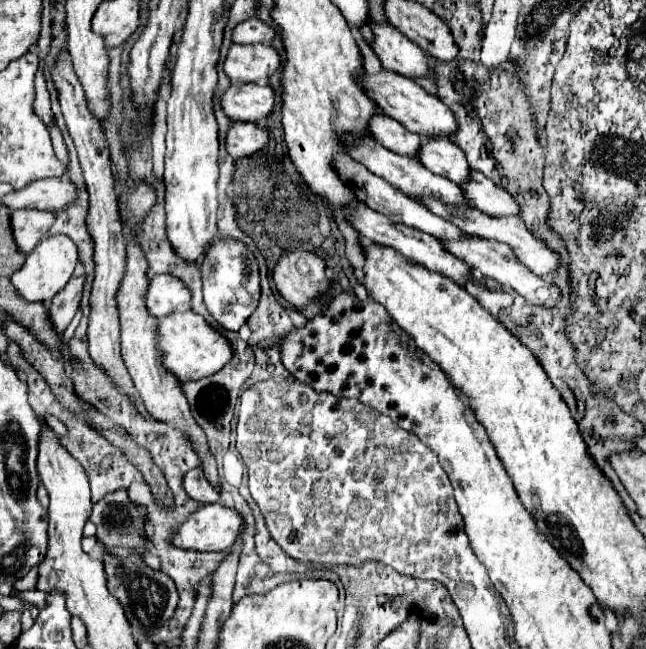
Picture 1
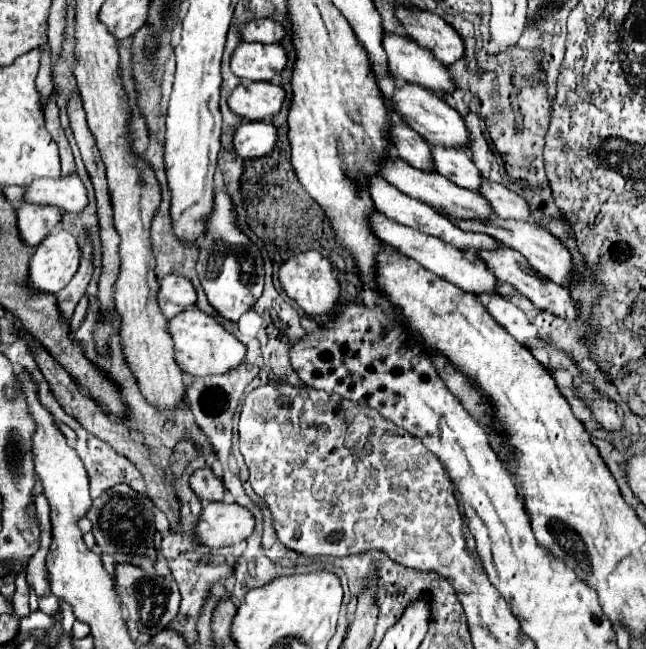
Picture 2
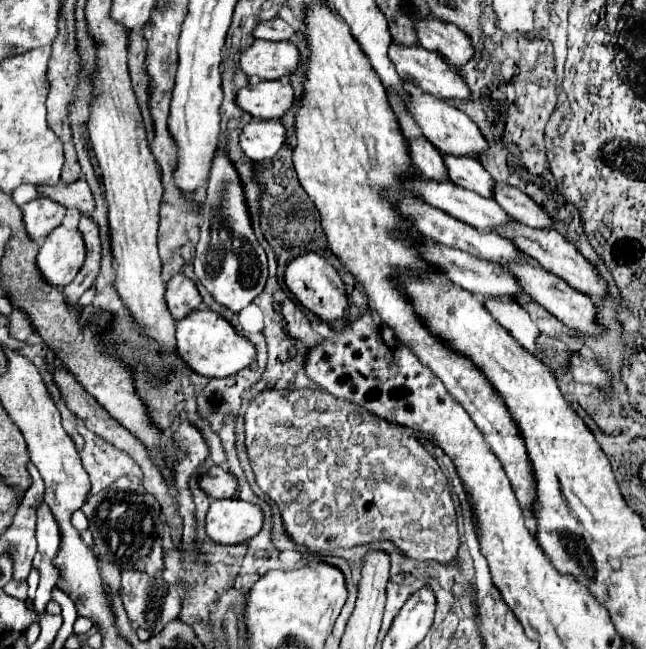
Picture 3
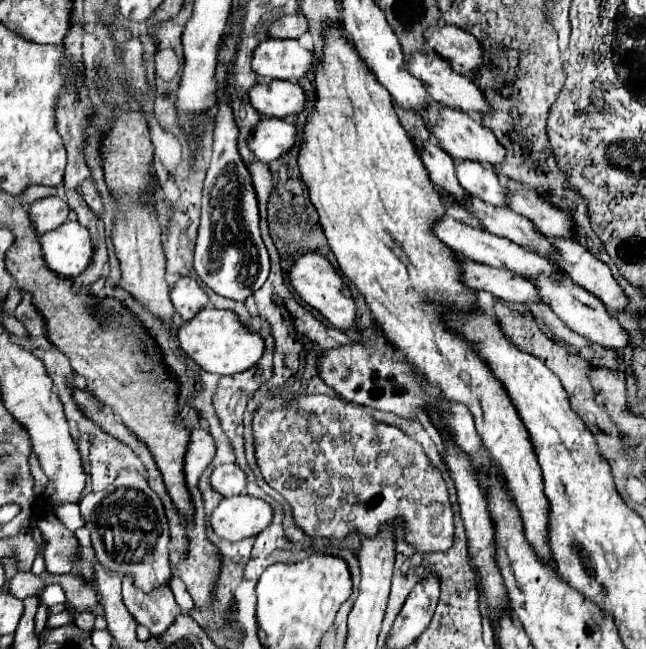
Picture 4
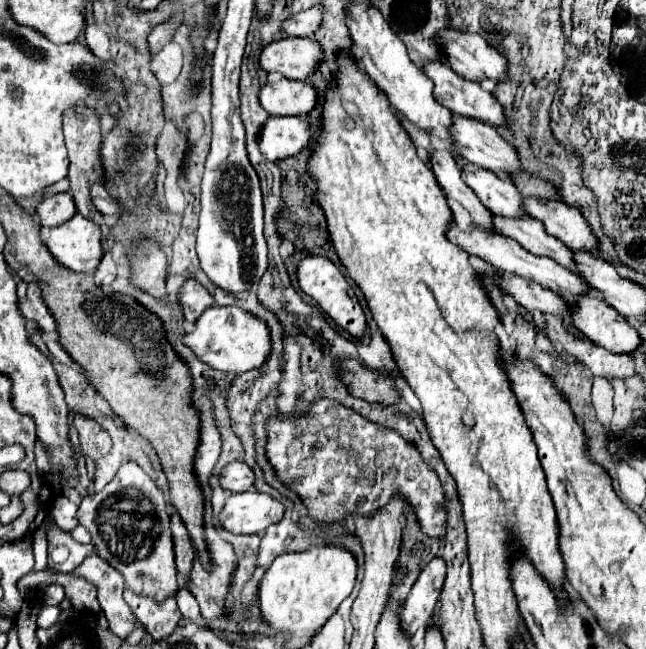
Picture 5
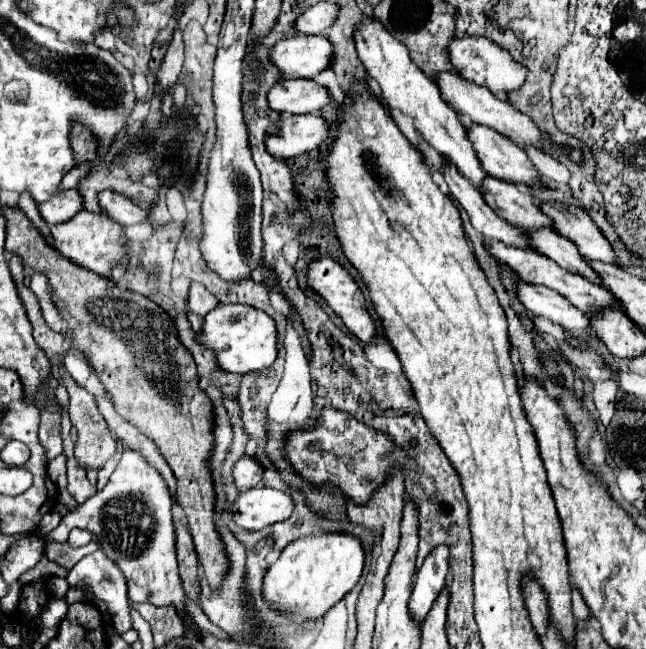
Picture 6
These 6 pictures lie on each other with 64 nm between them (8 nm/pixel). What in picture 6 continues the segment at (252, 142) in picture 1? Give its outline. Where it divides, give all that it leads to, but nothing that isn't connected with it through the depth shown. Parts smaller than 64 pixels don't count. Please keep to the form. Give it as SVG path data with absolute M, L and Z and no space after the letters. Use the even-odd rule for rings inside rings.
M284 116L268 130L266 148L276 158L292 158L318 148L328 138L330 124L322 116Z

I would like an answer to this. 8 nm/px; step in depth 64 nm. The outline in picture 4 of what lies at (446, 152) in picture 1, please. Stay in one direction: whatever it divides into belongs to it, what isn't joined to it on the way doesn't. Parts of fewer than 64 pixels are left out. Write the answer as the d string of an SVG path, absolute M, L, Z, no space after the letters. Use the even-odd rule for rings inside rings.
M462 160L456 164L456 176L472 196L478 196L480 200L496 208L508 208L510 190L496 180L494 168L488 168L484 164L472 164L470 160Z

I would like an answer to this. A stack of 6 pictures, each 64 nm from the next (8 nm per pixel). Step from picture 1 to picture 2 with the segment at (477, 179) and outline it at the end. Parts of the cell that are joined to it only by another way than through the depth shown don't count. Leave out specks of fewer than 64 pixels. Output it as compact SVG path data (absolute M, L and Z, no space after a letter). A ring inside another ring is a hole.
M484 180L484 192L480 194L492 204L492 208L496 208L496 216L524 220L524 222L532 220L528 202L522 196L518 196L514 190L506 188L504 184Z

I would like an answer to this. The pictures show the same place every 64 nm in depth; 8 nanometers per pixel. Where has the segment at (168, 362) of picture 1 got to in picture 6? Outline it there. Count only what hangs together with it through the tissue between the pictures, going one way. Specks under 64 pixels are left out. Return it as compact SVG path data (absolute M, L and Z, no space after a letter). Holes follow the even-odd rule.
M218 304L204 318L204 328L198 340L216 352L220 368L232 374L248 374L254 370L270 368L278 356L276 322L264 312L248 304Z

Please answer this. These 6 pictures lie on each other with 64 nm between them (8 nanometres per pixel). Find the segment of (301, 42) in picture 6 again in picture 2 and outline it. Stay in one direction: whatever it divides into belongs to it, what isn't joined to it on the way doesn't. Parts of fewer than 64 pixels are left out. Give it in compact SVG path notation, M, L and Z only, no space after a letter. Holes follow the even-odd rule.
M244 42L232 56L232 72L242 80L272 80L282 74L288 60L282 44Z

